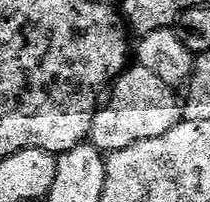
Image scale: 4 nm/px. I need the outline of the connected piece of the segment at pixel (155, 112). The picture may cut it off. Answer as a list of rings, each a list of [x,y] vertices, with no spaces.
[[[129,66],[110,86],[106,99],[97,108],[92,123],[92,135],[90,143],[100,152],[110,153],[118,150],[126,150],[126,146],[134,146],[134,142],[146,142],[150,138],[162,138],[166,130],[174,130],[174,126],[180,123],[182,116],[178,111],[178,96],[174,93],[173,85],[162,82],[152,71],[139,66]]]

